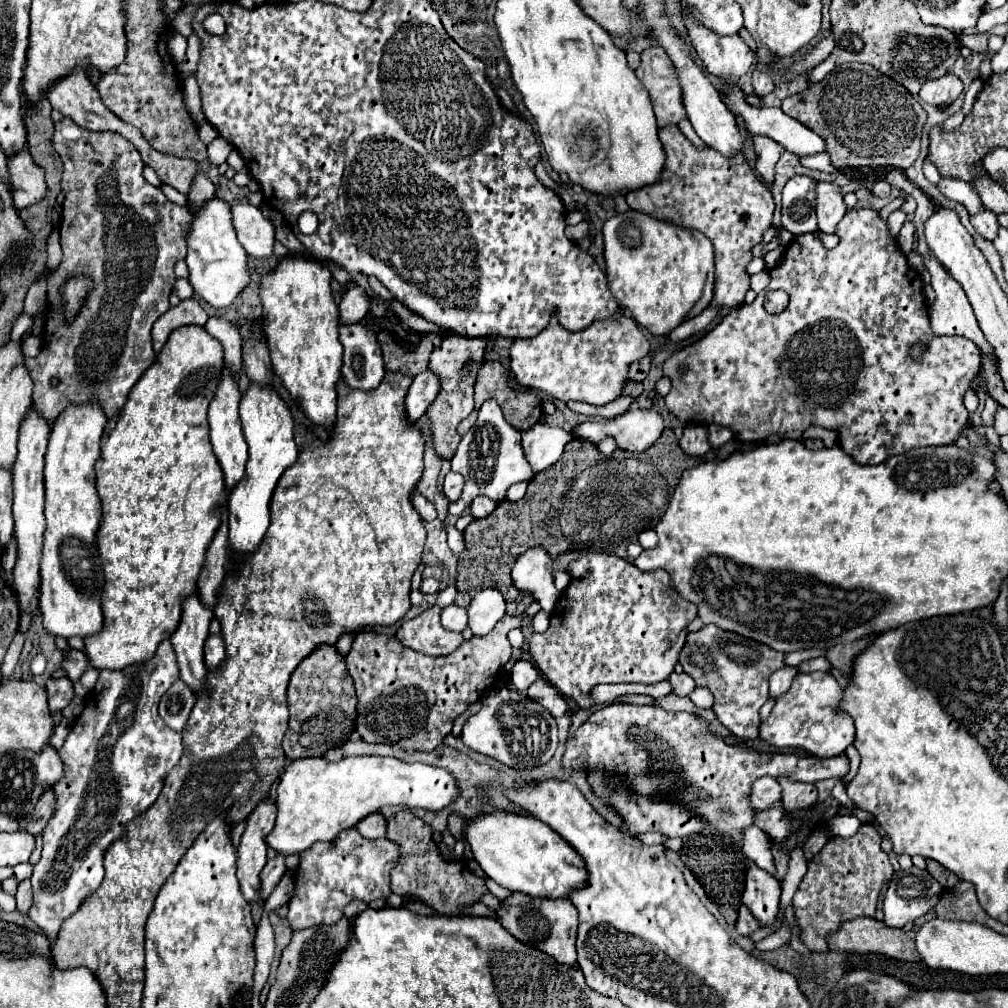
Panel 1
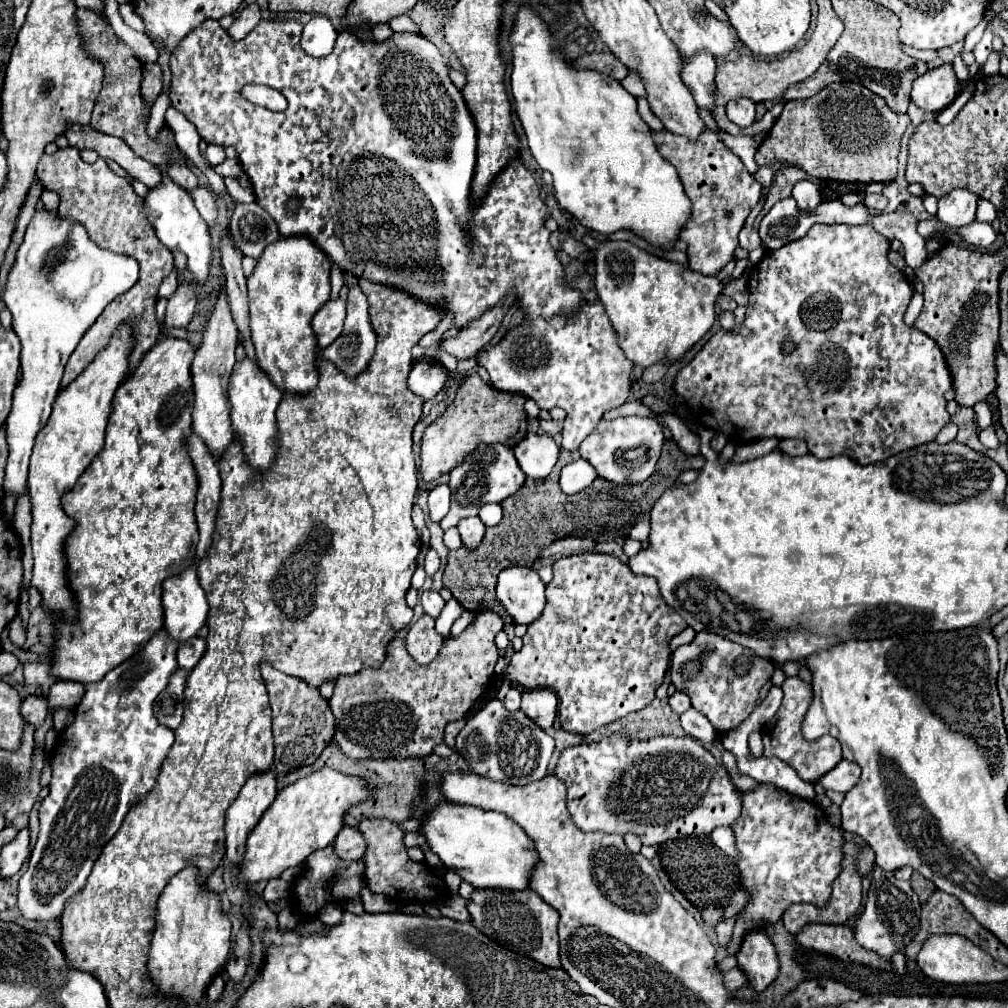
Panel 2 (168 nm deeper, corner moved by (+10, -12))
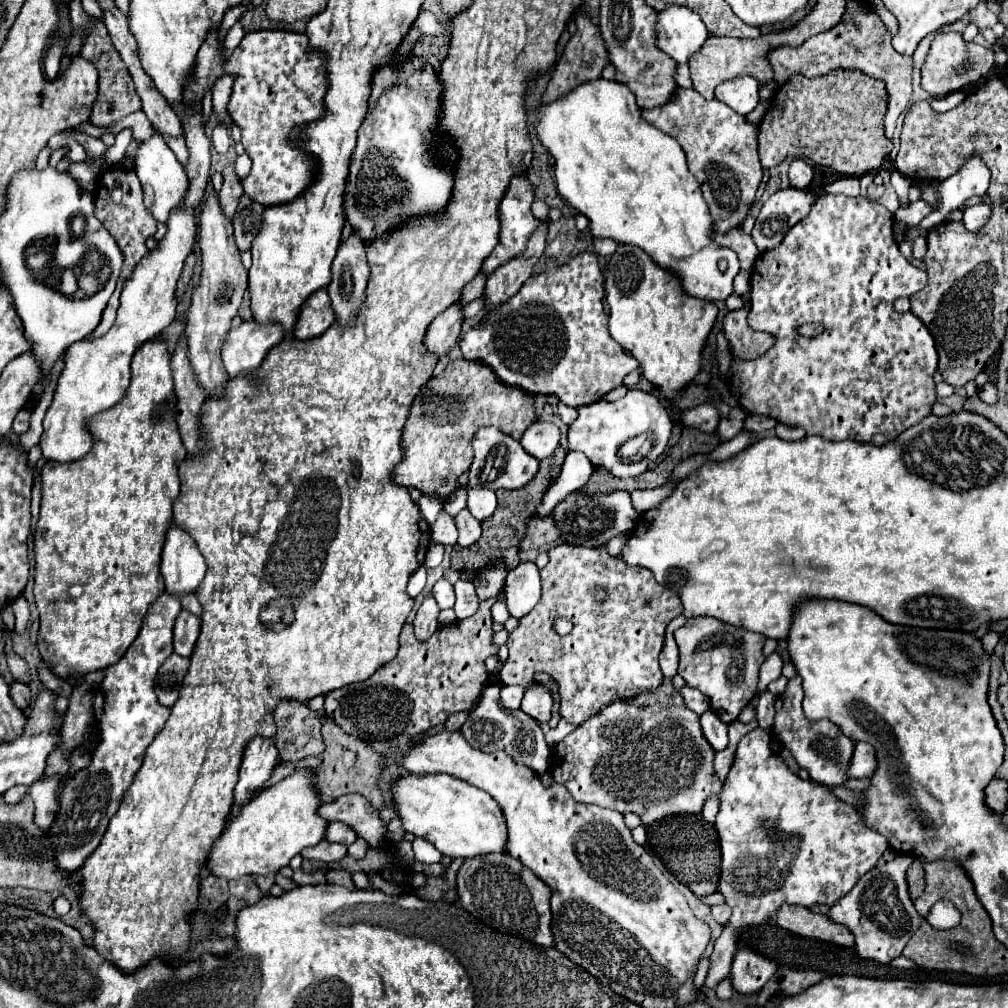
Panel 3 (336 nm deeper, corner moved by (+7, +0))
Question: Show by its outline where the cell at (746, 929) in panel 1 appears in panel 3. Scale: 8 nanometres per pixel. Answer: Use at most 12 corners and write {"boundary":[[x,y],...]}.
{"boundary":[[728,904],[712,906],[712,918],[726,926],[732,916]]}

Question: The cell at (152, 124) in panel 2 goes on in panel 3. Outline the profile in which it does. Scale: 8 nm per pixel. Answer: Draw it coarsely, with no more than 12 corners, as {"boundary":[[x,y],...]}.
{"boundary":[[162,134],[134,160],[144,204],[158,222],[188,194],[188,176]]}

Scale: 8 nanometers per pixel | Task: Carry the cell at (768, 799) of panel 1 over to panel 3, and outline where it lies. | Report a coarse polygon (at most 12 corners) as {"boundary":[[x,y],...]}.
{"boundary":[[628,700],[556,746],[574,800],[648,826],[722,794],[686,706]]}

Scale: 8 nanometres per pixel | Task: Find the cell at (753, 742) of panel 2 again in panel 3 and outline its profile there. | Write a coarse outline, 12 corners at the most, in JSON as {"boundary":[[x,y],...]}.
{"boundary":[[740,742],[720,798],[734,910],[706,984],[782,904],[836,904],[886,852],[854,806]]}

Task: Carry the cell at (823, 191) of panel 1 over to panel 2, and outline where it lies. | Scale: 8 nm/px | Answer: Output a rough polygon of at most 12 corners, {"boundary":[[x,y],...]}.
{"boundary":[[811,180],[795,182],[791,196],[803,210],[821,204],[819,186]]}

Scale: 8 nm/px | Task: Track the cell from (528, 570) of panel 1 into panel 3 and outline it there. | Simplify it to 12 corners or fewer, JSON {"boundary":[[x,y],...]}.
{"boundary":[[518,564],[504,582],[504,602],[514,618],[540,600],[540,570]]}

